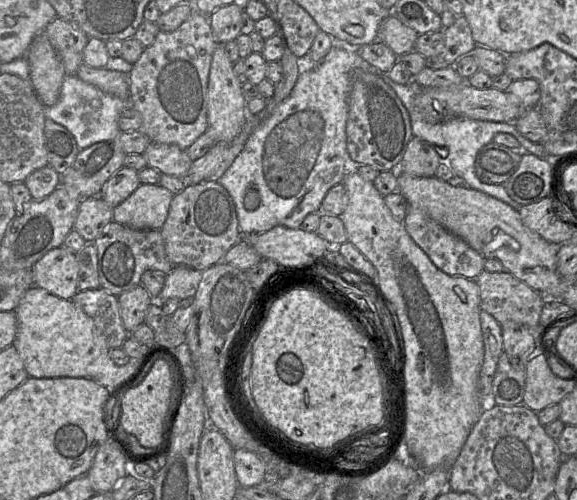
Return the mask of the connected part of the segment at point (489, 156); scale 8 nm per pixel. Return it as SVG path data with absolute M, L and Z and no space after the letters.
M490 142L477 155L476 175L485 184L503 185L517 170L521 159L521 150Z

